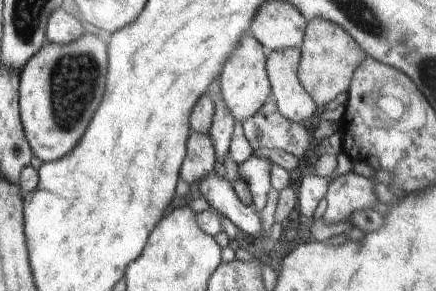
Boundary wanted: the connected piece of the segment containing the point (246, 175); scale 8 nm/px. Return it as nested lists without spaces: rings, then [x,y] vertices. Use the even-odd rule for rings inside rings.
[[[252,154],[247,160],[238,165],[238,172],[248,183],[249,193],[252,195],[253,207],[257,212],[261,211],[267,200],[267,194],[271,189],[269,183],[269,163],[265,158],[258,158]]]

